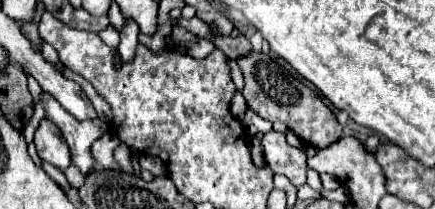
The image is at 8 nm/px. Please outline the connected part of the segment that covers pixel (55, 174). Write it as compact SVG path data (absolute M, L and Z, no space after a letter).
M42 162L41 165L44 168L44 172L50 176L50 178L54 178L54 182L58 182L64 190L68 190L68 182L66 182L66 176L64 176L64 172L60 172L60 170L56 170L54 166L50 166L50 164L46 164L46 162Z

